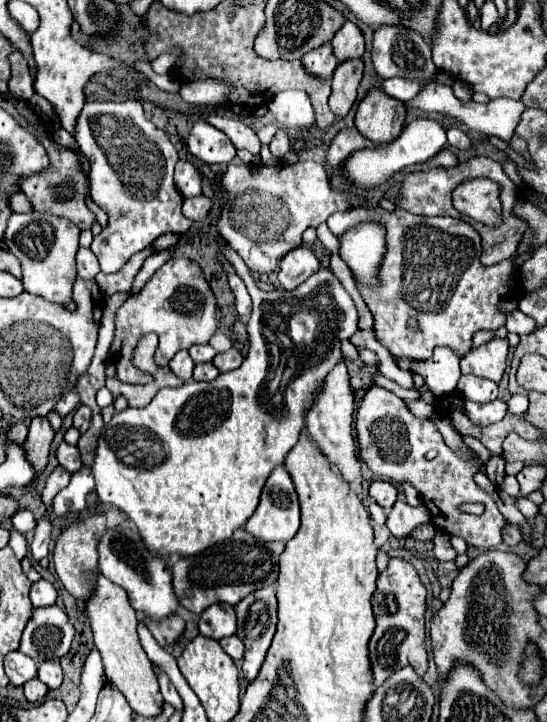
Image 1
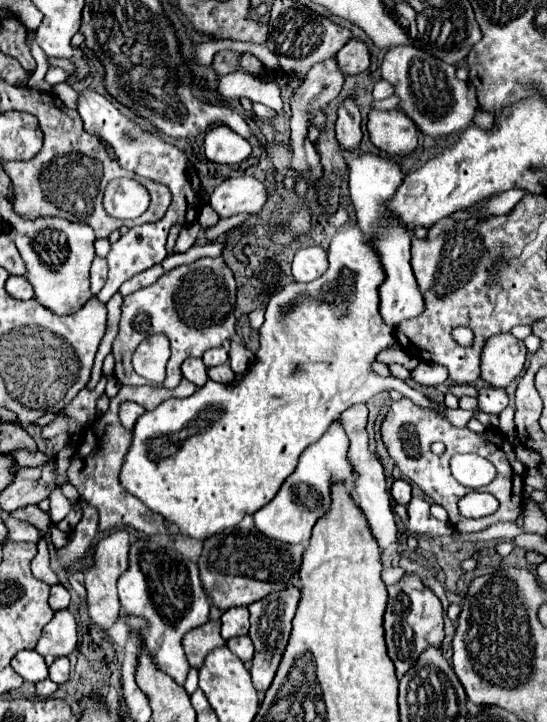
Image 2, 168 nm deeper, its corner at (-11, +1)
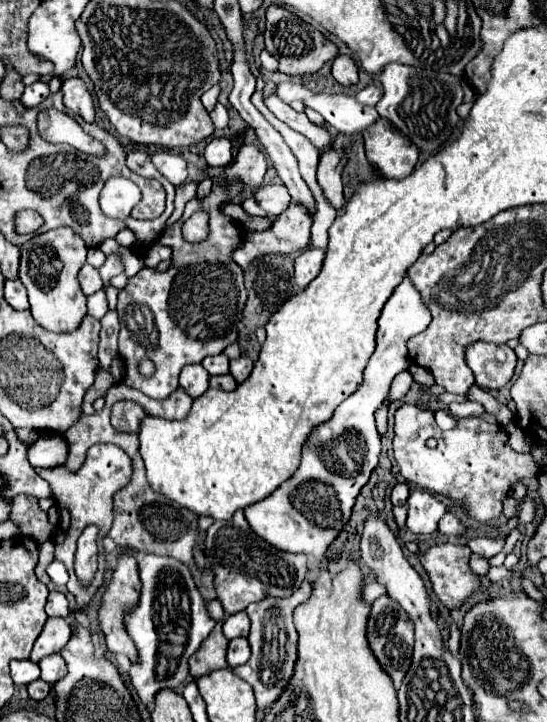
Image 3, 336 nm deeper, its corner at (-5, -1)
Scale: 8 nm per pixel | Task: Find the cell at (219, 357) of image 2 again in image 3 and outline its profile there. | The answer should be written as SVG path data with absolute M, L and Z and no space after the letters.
M226 354L208 356L208 358L204 358L202 366L208 370L210 376L216 376L216 374L228 374L228 358L226 358Z

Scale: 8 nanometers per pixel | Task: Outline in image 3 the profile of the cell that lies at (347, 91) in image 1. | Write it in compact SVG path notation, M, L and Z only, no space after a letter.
M330 150L330 152L322 154L320 164L318 164L318 176L316 176L318 184L320 184L322 192L324 192L324 198L336 210L342 210L344 204L346 204L344 192L342 192L342 180L340 180L344 162L346 162L346 158L342 156L342 152Z

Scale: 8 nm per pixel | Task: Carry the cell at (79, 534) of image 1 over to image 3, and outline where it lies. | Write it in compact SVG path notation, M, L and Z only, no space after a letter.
M122 554L118 558L118 566L114 568L114 574L112 574L112 582L108 586L108 590L104 592L104 598L102 598L102 608L98 612L100 616L100 628L104 632L104 638L106 638L106 646L112 654L126 654L130 658L130 662L138 662L138 652L136 652L136 646L132 642L132 638L126 634L126 626L124 626L124 614L126 610L138 602L138 590L140 590L142 582L138 578L138 564L136 564L136 558L134 556L128 556L128 554Z

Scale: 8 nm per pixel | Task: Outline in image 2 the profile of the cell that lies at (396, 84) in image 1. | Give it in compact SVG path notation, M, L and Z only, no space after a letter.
M380 80L380 82L374 86L374 92L372 92L374 100L386 100L386 98L390 98L392 94L394 94L394 88L392 88L392 84L388 84L386 80Z

